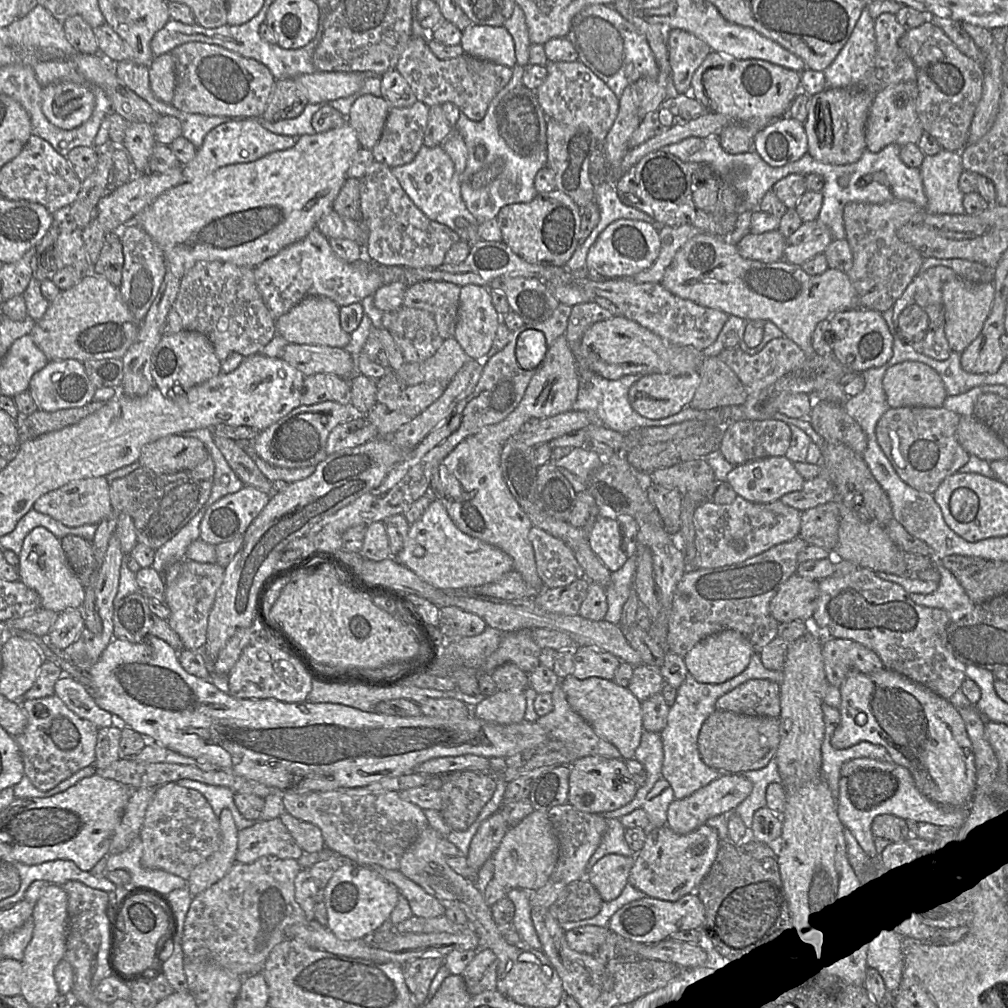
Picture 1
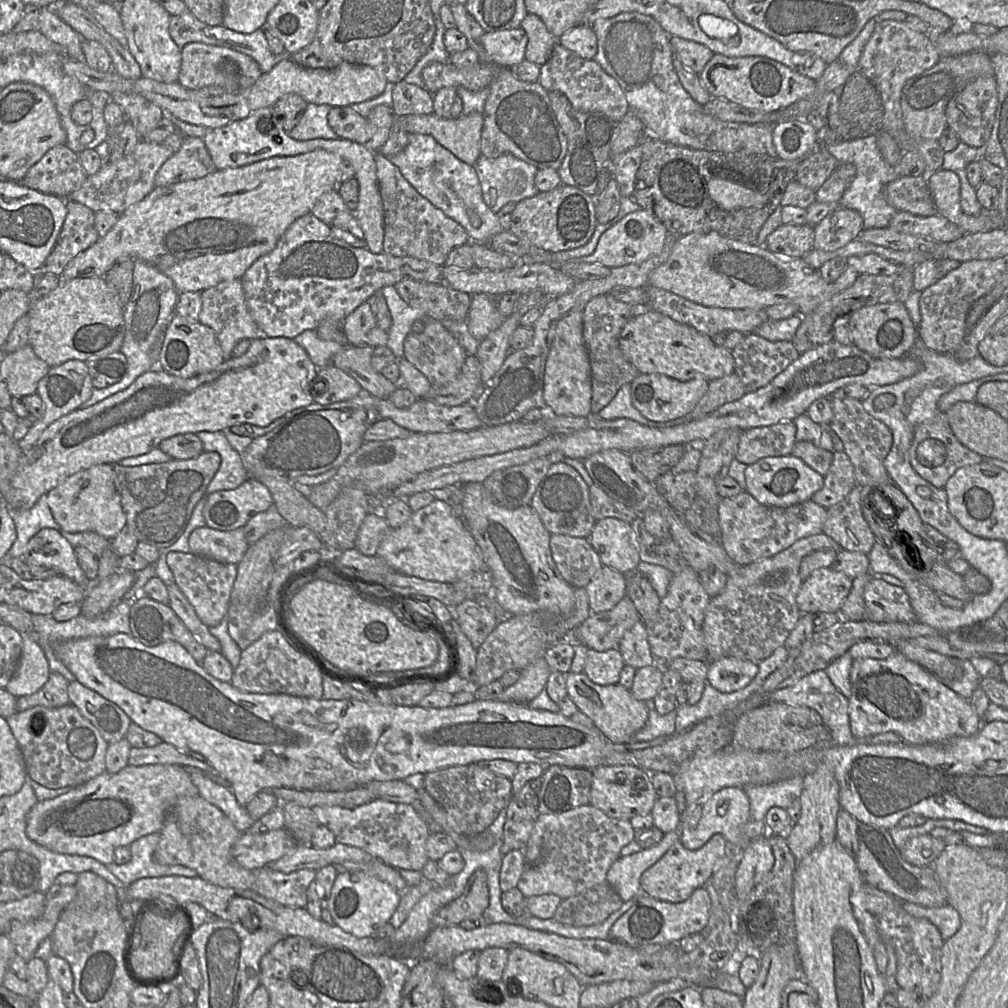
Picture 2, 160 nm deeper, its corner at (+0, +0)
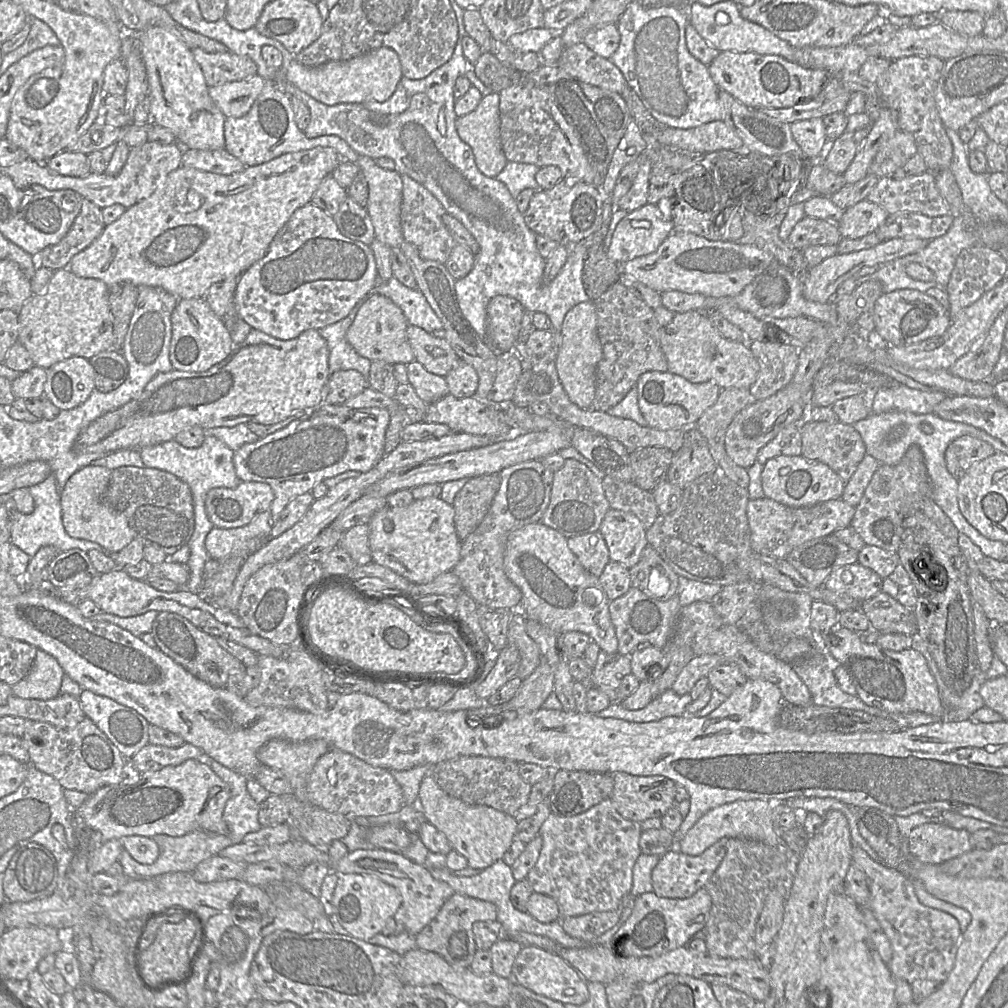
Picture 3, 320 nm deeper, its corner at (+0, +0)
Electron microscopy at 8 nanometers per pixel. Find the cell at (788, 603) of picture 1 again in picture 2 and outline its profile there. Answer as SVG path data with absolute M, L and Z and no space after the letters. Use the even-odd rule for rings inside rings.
M830 567L813 571L802 581L796 602L802 614L840 611L852 588L853 578Z

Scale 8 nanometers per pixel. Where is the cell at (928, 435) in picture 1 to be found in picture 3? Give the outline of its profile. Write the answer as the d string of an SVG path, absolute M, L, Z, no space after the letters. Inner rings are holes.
M967 435L959 437L953 440L946 449L947 470L959 480L971 465L991 456L994 452L994 448L983 440Z

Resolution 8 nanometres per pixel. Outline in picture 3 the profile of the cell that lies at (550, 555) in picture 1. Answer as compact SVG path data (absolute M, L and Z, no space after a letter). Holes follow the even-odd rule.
M599 531L569 537L567 544L584 569L596 577L610 561L607 544Z

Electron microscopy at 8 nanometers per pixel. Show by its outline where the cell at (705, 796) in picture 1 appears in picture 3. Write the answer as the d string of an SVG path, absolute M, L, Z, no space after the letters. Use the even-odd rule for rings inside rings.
M754 799L734 801L708 811L686 833L677 849L690 856L698 856L721 838L756 840L770 846L781 844L770 803Z

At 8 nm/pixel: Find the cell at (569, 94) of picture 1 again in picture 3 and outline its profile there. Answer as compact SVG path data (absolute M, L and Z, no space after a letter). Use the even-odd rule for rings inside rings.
M578 43L564 48L556 65L581 82L621 94L626 81L610 59Z

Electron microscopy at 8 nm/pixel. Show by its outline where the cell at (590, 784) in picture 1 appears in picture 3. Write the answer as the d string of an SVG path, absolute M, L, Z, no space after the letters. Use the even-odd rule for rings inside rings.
M616 772L612 777L614 788L609 799L627 820L640 824L650 818L661 819L678 804L675 801L676 783L665 776L636 776Z

